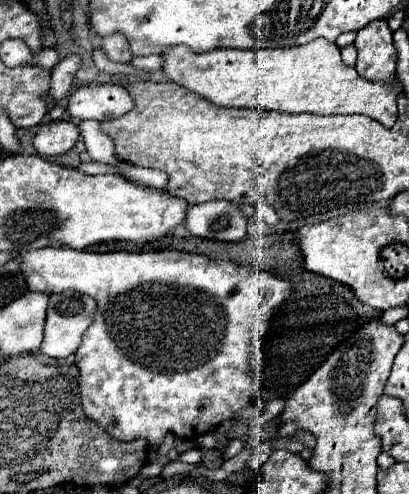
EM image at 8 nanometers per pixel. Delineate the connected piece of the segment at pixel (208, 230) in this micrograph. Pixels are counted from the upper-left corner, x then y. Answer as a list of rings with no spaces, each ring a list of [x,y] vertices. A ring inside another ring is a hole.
[[[213,200],[191,206],[187,210],[185,226],[199,238],[239,242],[247,234],[247,216],[233,202]]]

